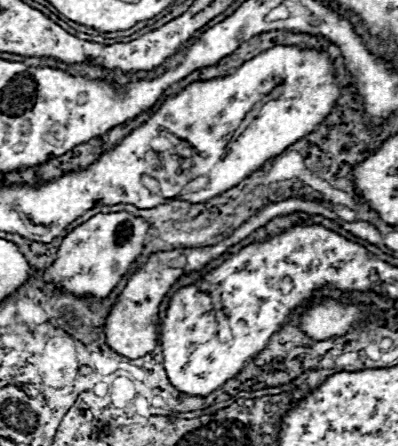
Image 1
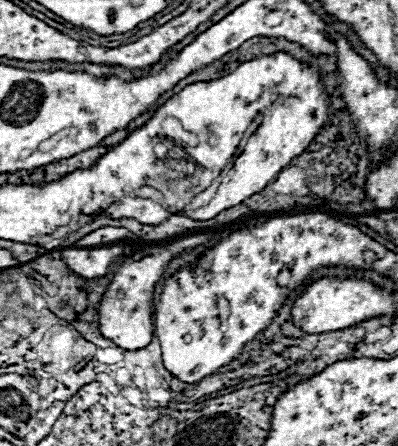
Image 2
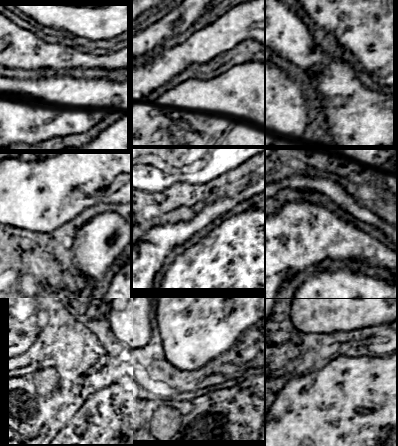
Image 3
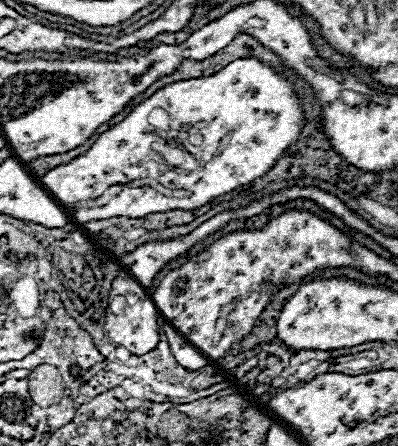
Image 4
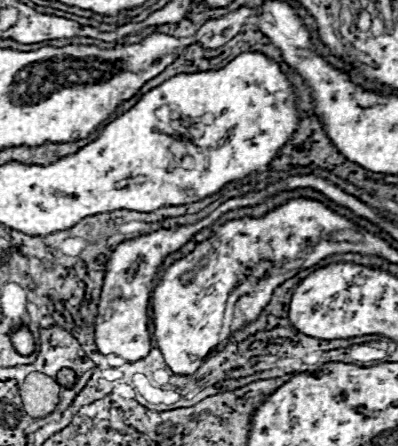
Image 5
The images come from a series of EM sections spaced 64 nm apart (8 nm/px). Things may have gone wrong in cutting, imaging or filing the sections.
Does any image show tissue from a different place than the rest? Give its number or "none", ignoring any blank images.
none

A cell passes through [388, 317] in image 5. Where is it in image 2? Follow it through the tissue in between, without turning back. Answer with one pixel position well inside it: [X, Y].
[326, 305]

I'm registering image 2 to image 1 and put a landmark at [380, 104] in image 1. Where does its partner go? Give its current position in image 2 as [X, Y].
[381, 111]

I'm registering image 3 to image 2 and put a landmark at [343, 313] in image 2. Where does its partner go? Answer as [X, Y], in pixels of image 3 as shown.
[345, 314]

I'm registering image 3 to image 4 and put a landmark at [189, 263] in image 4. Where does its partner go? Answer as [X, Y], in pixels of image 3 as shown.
[196, 237]

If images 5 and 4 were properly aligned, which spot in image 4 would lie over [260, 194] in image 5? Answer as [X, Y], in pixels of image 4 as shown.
[254, 199]

